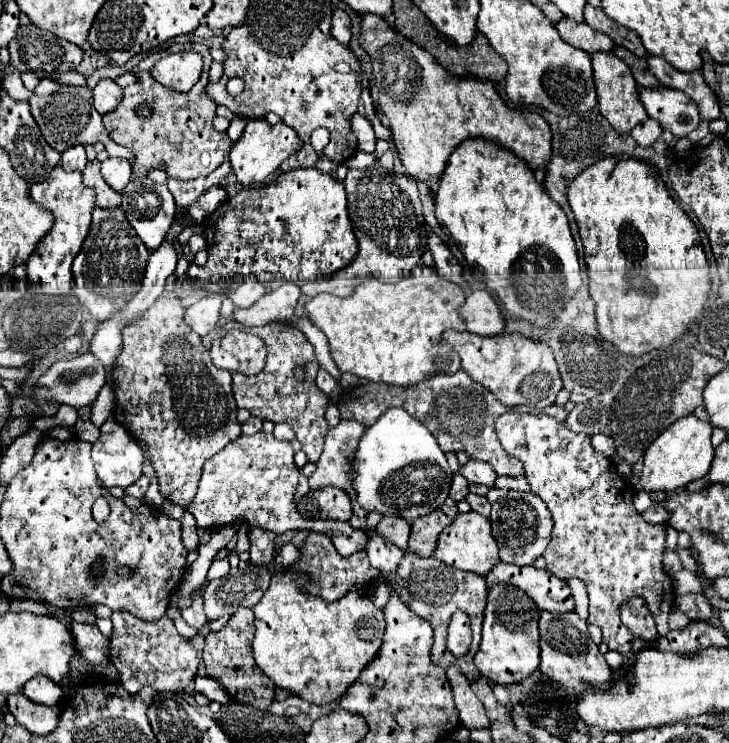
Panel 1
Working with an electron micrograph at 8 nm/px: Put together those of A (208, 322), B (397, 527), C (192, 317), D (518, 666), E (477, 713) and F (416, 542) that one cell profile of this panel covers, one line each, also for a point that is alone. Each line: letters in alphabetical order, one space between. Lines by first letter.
A C
B
D
E
F

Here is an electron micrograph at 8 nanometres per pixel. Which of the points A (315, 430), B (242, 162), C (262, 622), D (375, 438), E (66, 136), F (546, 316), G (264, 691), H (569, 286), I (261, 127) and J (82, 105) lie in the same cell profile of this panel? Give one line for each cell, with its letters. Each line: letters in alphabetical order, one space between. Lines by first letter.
A
B I
C
D
E J
F H
G

